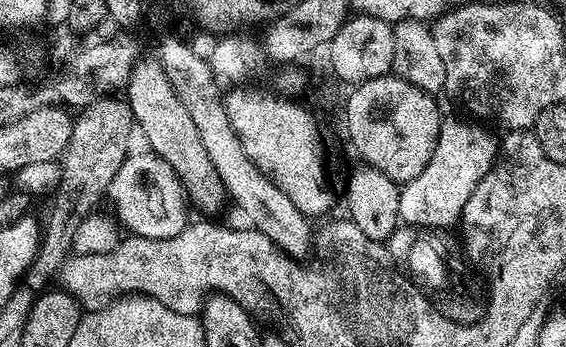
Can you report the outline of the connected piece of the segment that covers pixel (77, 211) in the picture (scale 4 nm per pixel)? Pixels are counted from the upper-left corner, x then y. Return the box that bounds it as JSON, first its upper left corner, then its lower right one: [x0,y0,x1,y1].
[25,95,132,295]

